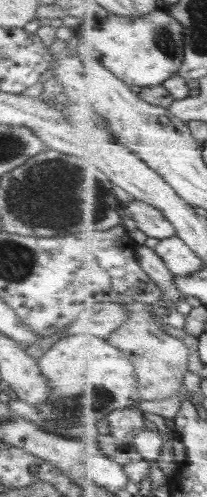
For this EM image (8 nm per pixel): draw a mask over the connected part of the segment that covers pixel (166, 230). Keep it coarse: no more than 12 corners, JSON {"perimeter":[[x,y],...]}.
{"perimeter":[[135,198],[127,209],[147,236],[163,240],[178,235],[160,209]]}

